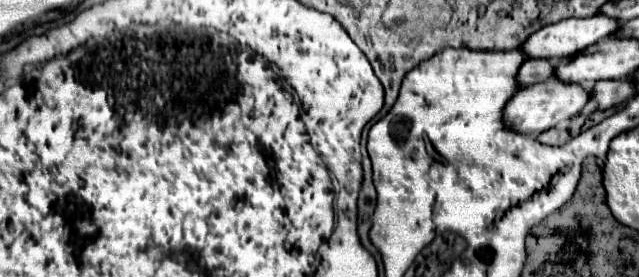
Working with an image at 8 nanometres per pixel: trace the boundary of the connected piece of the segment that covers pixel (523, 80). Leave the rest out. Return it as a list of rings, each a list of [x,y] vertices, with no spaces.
[[[526,59],[522,67],[518,69],[516,81],[518,87],[534,85],[538,81],[546,81],[552,77],[552,63],[550,61],[538,61],[538,59]]]

